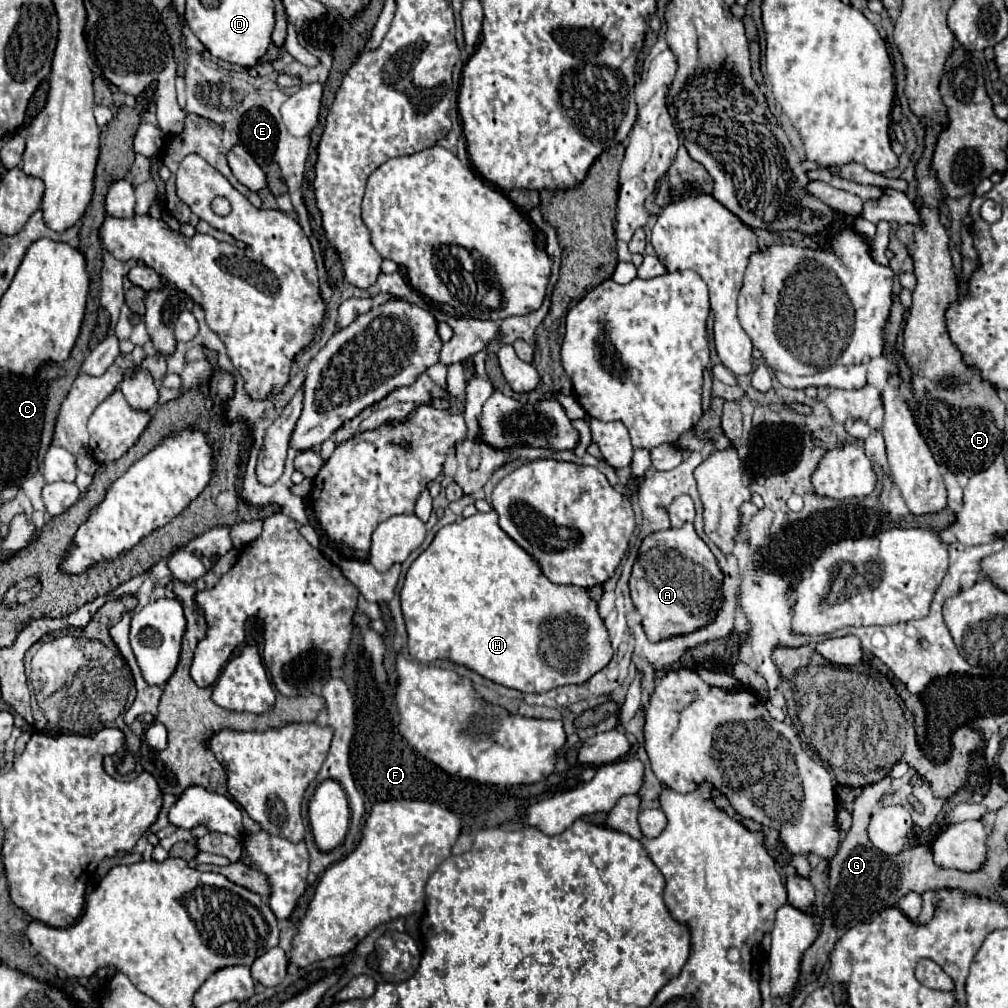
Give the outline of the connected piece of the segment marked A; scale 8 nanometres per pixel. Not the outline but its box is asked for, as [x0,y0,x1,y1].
[629,522,723,642]

